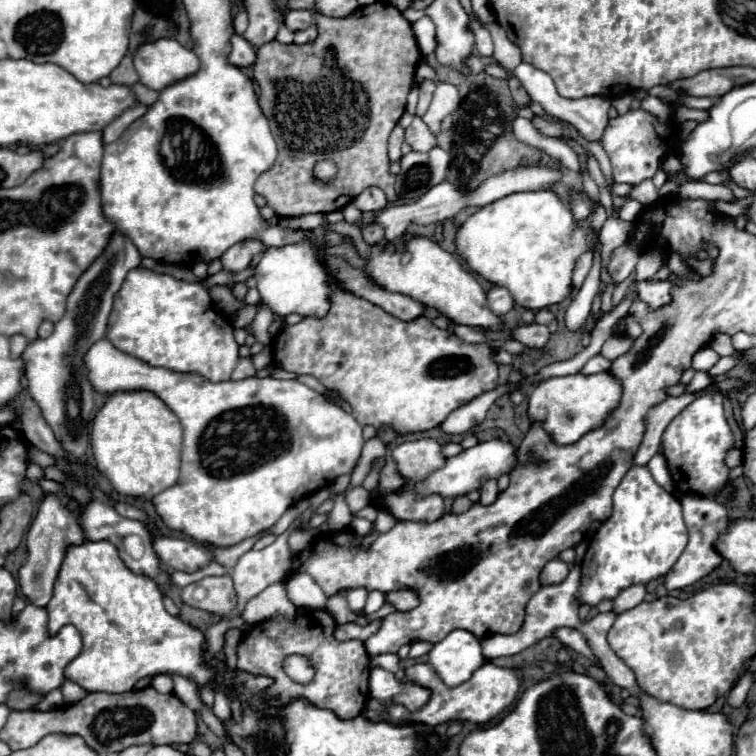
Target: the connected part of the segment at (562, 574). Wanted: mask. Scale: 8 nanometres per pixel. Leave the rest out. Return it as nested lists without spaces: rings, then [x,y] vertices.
[[[552,559],[546,563],[546,567],[540,573],[542,585],[558,585],[568,577],[568,565],[560,559]]]

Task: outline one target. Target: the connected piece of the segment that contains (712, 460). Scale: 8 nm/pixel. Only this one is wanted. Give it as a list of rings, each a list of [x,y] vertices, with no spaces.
[[[708,389],[704,391],[698,399],[694,399],[686,409],[682,409],[674,419],[672,423],[666,427],[664,435],[662,435],[662,455],[666,457],[668,461],[668,469],[672,473],[672,481],[674,485],[684,491],[684,493],[698,493],[698,495],[712,495],[716,493],[718,489],[726,487],[726,481],[728,481],[728,467],[724,465],[724,455],[726,451],[730,451],[734,447],[734,437],[732,437],[732,431],[726,423],[726,417],[724,417],[724,393],[716,391],[716,389]]]

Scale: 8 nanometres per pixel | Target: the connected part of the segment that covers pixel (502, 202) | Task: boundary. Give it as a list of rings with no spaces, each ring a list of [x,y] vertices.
[[[530,191],[530,193],[512,193],[506,195],[470,215],[456,233],[458,255],[468,263],[468,267],[484,277],[486,281],[500,285],[510,291],[512,299],[524,309],[546,309],[562,303],[572,293],[570,277],[576,265],[576,259],[590,249],[588,229],[576,225],[572,211],[554,191]]]

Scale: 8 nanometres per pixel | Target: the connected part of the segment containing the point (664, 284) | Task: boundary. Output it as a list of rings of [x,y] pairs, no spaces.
[[[646,279],[646,281],[636,281],[636,299],[644,301],[650,309],[660,309],[668,303],[672,303],[672,287],[674,283],[664,279],[664,281],[656,281],[656,279]]]

